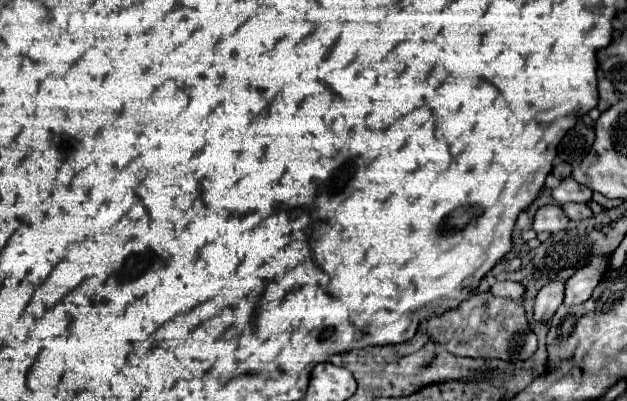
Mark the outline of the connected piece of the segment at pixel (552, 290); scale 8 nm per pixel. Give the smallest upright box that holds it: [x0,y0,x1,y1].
[534,281,564,321]

